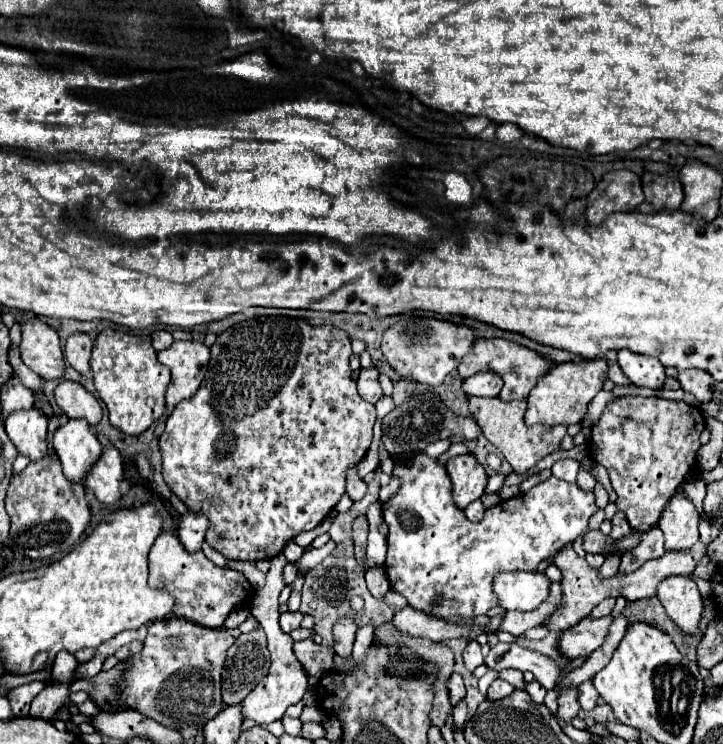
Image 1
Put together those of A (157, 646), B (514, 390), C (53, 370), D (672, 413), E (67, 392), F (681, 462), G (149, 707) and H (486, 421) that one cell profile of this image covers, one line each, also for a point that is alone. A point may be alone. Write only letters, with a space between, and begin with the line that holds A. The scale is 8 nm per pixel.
A G
B
C
D F
E
H

